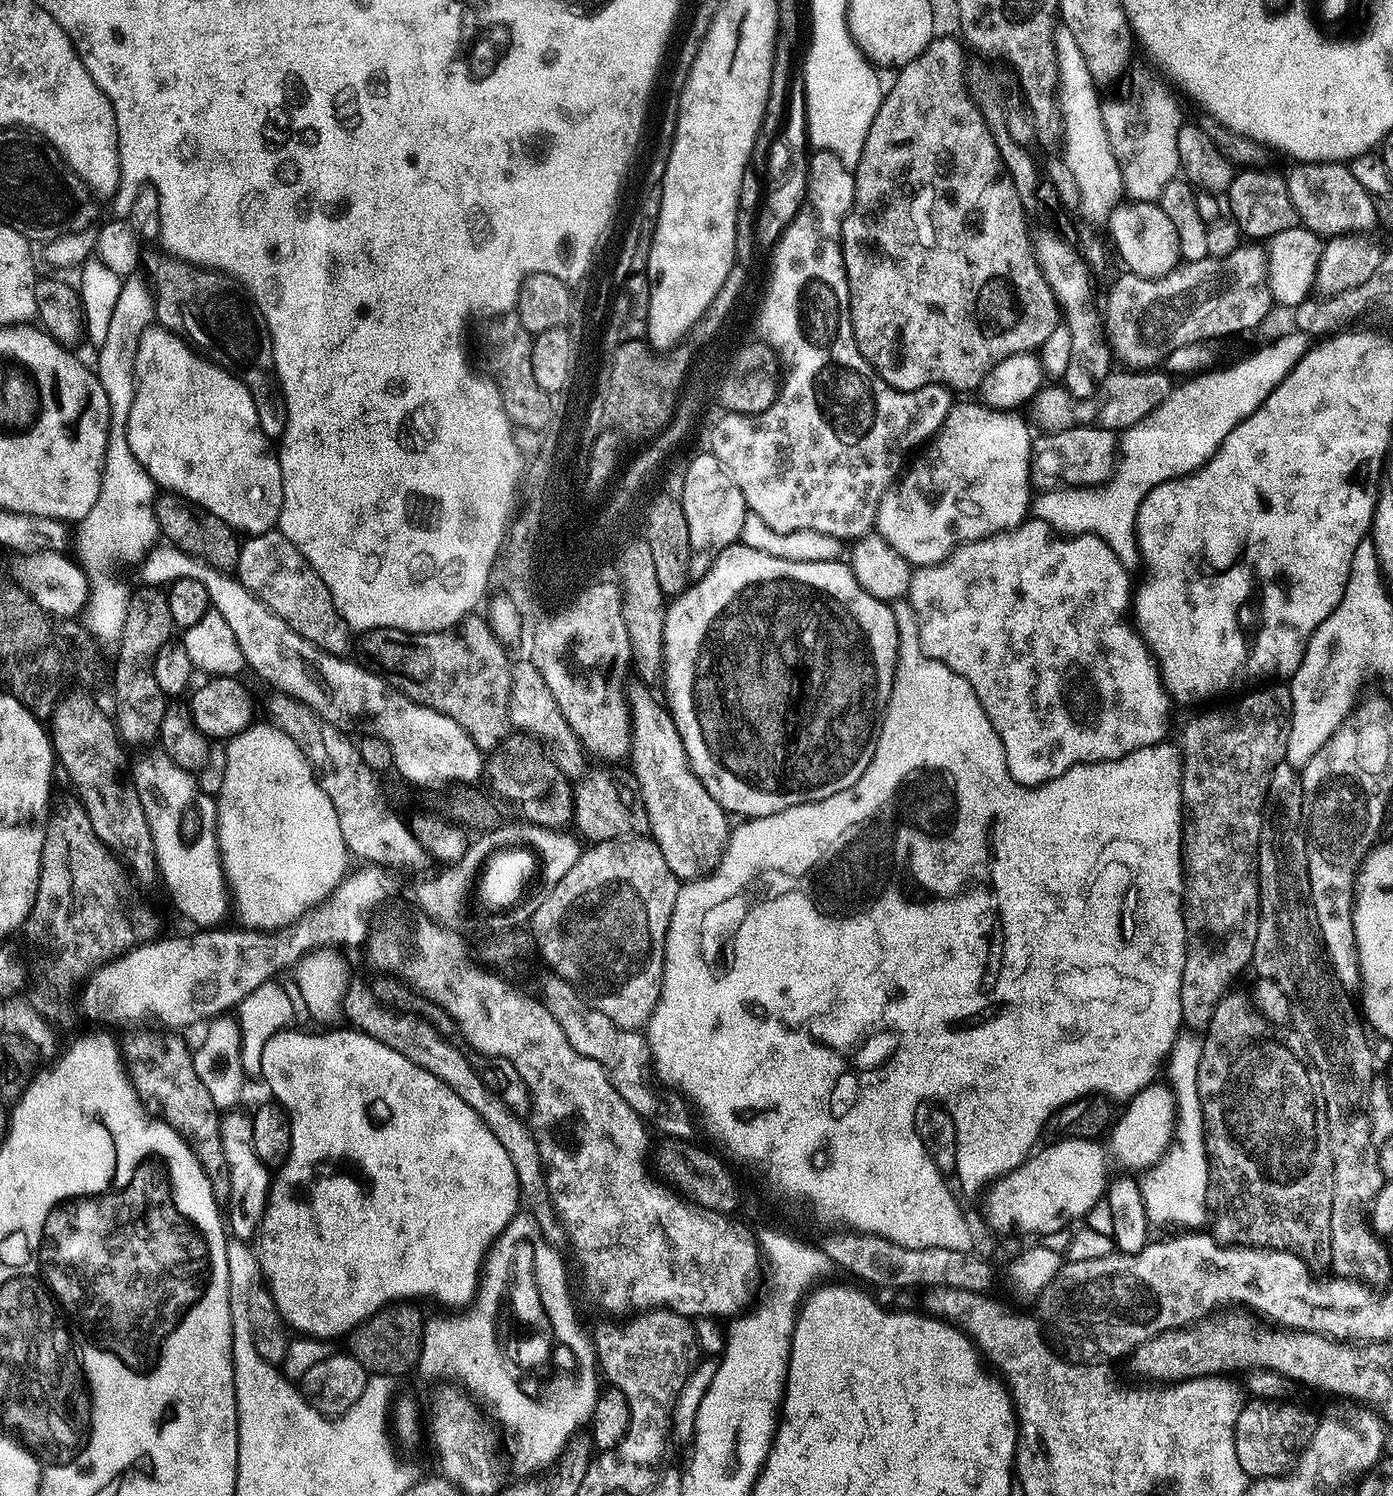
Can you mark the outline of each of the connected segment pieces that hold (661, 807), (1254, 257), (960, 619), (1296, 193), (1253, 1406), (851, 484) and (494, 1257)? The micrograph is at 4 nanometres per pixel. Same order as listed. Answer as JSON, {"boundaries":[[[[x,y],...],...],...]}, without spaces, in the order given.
{"boundaries":[[[[636,682],[632,692],[630,688],[627,693],[627,711],[631,715],[632,730],[630,759],[632,758],[632,772],[636,775],[634,784],[648,815],[648,832],[662,850],[662,858],[666,858],[666,866],[670,866],[672,873],[681,882],[699,880],[700,877],[716,871],[720,860],[724,857],[724,848],[728,844],[730,835],[730,823],[728,824],[730,816],[722,806],[718,806],[718,802],[714,802],[714,798],[710,798],[710,790],[702,786],[702,782],[688,765],[688,755],[672,721],[672,714],[661,701],[659,704],[652,697],[652,691],[651,687]]],[[[1244,242],[1223,258],[1190,260],[1181,263],[1173,272],[1168,272],[1158,280],[1147,280],[1145,276],[1123,274],[1112,284],[1108,301],[1103,301],[1102,315],[1104,330],[1108,337],[1113,357],[1132,370],[1152,370],[1174,350],[1190,346],[1200,341],[1210,342],[1219,336],[1232,336],[1247,328],[1256,328],[1274,308],[1268,281],[1268,253],[1259,243]]],[[[1035,518],[1025,519],[1017,528],[988,536],[985,540],[975,540],[962,544],[952,555],[939,564],[925,564],[917,567],[912,574],[906,597],[911,604],[916,621],[920,624],[920,648],[930,658],[950,666],[954,674],[966,678],[986,710],[986,718],[994,726],[1006,754],[1008,773],[1025,788],[1033,789],[1058,778],[1076,764],[1093,764],[1106,760],[1117,760],[1131,756],[1134,750],[1153,747],[1165,739],[1168,732],[1168,704],[1170,697],[1164,691],[1160,679],[1160,669],[1148,651],[1144,637],[1135,627],[1124,621],[1124,611],[1130,608],[1130,588],[1128,592],[1129,569],[1118,562],[1114,550],[1102,542],[1102,538],[1085,534],[1071,538],[1061,538],[1046,522]]],[[[1300,162],[1286,172],[1288,182],[1288,193],[1290,202],[1294,202],[1294,210],[1299,223],[1303,227],[1309,228],[1321,238],[1331,238],[1345,230],[1368,230],[1364,228],[1377,227],[1376,205],[1373,197],[1369,196],[1368,191],[1354,178],[1351,167],[1344,162]]],[[[1252,1398],[1245,1403],[1236,1423],[1236,1453],[1249,1478],[1285,1475],[1300,1458],[1312,1436],[1314,1420],[1300,1408],[1280,1400]]],[[[816,150],[811,154],[813,156],[809,155],[806,160],[807,188],[803,204],[797,210],[793,220],[789,222],[788,227],[780,233],[779,240],[770,252],[770,256],[776,260],[776,279],[775,284],[772,285],[772,293],[768,297],[767,308],[764,308],[762,323],[768,340],[772,341],[774,345],[779,345],[779,348],[784,349],[787,357],[791,359],[791,365],[794,366],[791,380],[784,391],[777,392],[775,402],[758,414],[743,416],[737,412],[725,411],[723,413],[724,417],[713,426],[712,433],[708,436],[707,447],[716,455],[718,462],[722,462],[722,466],[726,466],[730,478],[734,478],[734,482],[738,482],[738,490],[742,490],[742,498],[748,503],[749,512],[758,514],[758,518],[762,518],[762,522],[766,522],[766,526],[770,530],[774,530],[778,534],[790,534],[798,530],[814,530],[815,532],[835,536],[841,542],[852,542],[861,536],[869,535],[873,531],[880,500],[884,497],[884,493],[896,483],[902,469],[905,467],[906,459],[904,460],[904,455],[911,448],[917,447],[916,449],[919,449],[921,445],[935,436],[936,431],[942,426],[946,414],[952,409],[954,396],[942,384],[922,386],[918,390],[910,390],[909,392],[898,390],[884,381],[872,369],[870,362],[866,362],[866,358],[858,350],[856,339],[854,338],[854,330],[852,329],[852,319],[850,318],[852,297],[848,290],[848,279],[844,269],[844,249],[840,243],[840,231],[844,225],[844,219],[849,210],[852,209],[852,203],[854,202],[856,178],[854,172],[844,167],[834,153]]],[[[525,1210],[517,1211],[516,1217],[502,1230],[502,1234],[486,1253],[486,1259],[482,1265],[482,1275],[478,1281],[475,1300],[472,1304],[474,1310],[471,1315],[463,1316],[463,1319],[439,1320],[428,1328],[427,1341],[424,1345],[422,1356],[422,1370],[436,1372],[437,1377],[456,1376],[462,1380],[468,1380],[475,1401],[484,1402],[494,1414],[504,1414],[502,1428],[506,1432],[514,1432],[518,1438],[518,1450],[520,1460],[528,1466],[536,1464],[551,1465],[557,1461],[567,1443],[577,1433],[576,1427],[581,1427],[588,1420],[580,1414],[584,1412],[544,1412],[542,1408],[536,1408],[530,1386],[536,1380],[536,1390],[542,1390],[554,1382],[556,1376],[564,1374],[564,1370],[580,1370],[578,1364],[578,1352],[572,1348],[572,1338],[568,1342],[560,1342],[566,1334],[556,1334],[560,1324],[570,1322],[554,1322],[550,1310],[546,1304],[562,1304],[565,1296],[570,1291],[566,1264],[563,1259],[556,1264],[556,1270],[544,1270],[544,1278],[554,1280],[540,1280],[538,1276],[538,1246],[546,1246],[550,1243],[549,1237],[544,1235],[540,1224]]]]}

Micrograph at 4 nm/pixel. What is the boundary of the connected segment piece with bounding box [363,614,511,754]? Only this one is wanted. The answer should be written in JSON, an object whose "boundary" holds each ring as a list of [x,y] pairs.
{"boundary":[[[469,614],[454,628],[442,632],[403,632],[374,628],[363,637],[364,652],[389,684],[414,702],[438,710],[466,730],[481,753],[501,747],[510,735],[511,663],[505,645],[480,614]]]}

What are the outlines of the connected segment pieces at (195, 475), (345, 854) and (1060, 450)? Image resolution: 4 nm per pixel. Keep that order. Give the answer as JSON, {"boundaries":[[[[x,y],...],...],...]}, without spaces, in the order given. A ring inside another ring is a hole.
{"boundaries":[[[[159,326],[147,328],[140,335],[138,342],[138,354],[134,369],[136,393],[134,402],[130,406],[130,418],[128,419],[128,441],[130,450],[134,450],[134,458],[138,458],[138,462],[142,462],[142,466],[148,471],[152,481],[161,489],[182,496],[192,504],[197,504],[199,508],[205,508],[210,514],[222,518],[222,522],[226,522],[237,533],[255,534],[273,531],[277,527],[284,501],[282,498],[282,470],[280,469],[279,455],[274,451],[273,441],[262,430],[262,426],[258,426],[258,410],[254,410],[254,398],[250,394],[250,390],[246,390],[240,377],[235,376],[232,372],[227,372],[225,368],[213,364],[211,360],[201,355],[183,335],[177,334],[167,327],[164,328],[159,328]]],[[[253,722],[227,741],[228,753],[224,756],[224,777],[220,780],[220,797],[216,800],[216,817],[214,817],[216,834],[220,841],[220,863],[224,865],[226,883],[229,889],[233,886],[242,886],[242,890],[246,890],[248,900],[244,902],[248,902],[248,908],[252,898],[256,898],[256,892],[248,892],[248,890],[256,890],[256,884],[322,884],[324,890],[328,888],[333,893],[341,887],[340,879],[348,868],[348,860],[350,861],[350,853],[346,842],[343,841],[333,803],[327,798],[326,790],[320,785],[317,773],[312,771],[302,750],[298,750],[296,743],[286,733],[272,727],[271,723],[263,723]]],[[[1064,426],[1051,434],[1037,435],[1032,441],[1035,467],[1044,468],[1064,486],[1095,486],[1111,478],[1118,459],[1118,436],[1115,431],[1099,426],[1076,428]]]]}

